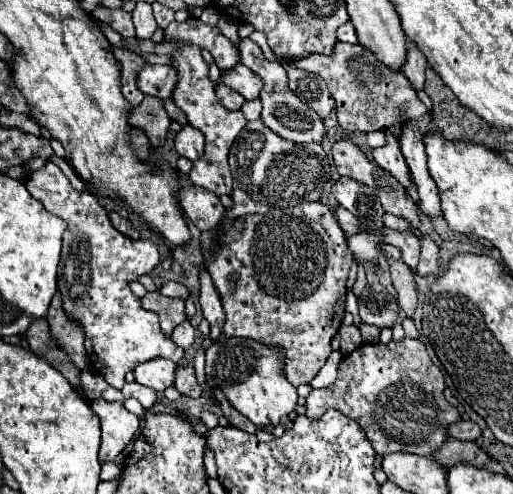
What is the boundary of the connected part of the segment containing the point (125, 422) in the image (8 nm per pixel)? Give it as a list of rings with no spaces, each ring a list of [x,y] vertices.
[[[95,399],[89,403],[89,407],[101,419],[99,461],[113,461],[139,431],[139,417],[129,413],[123,403]]]

